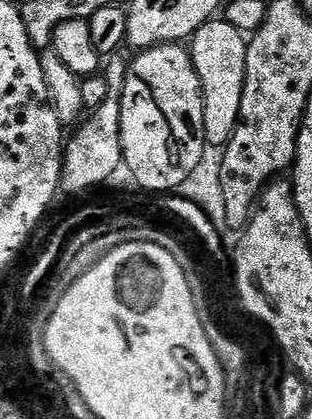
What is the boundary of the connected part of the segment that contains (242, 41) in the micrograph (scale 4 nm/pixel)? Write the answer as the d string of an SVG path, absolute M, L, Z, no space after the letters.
M223 18L209 20L191 37L193 65L203 90L203 134L205 143L224 148L235 134L239 106L243 102L243 82L247 70L247 36Z

